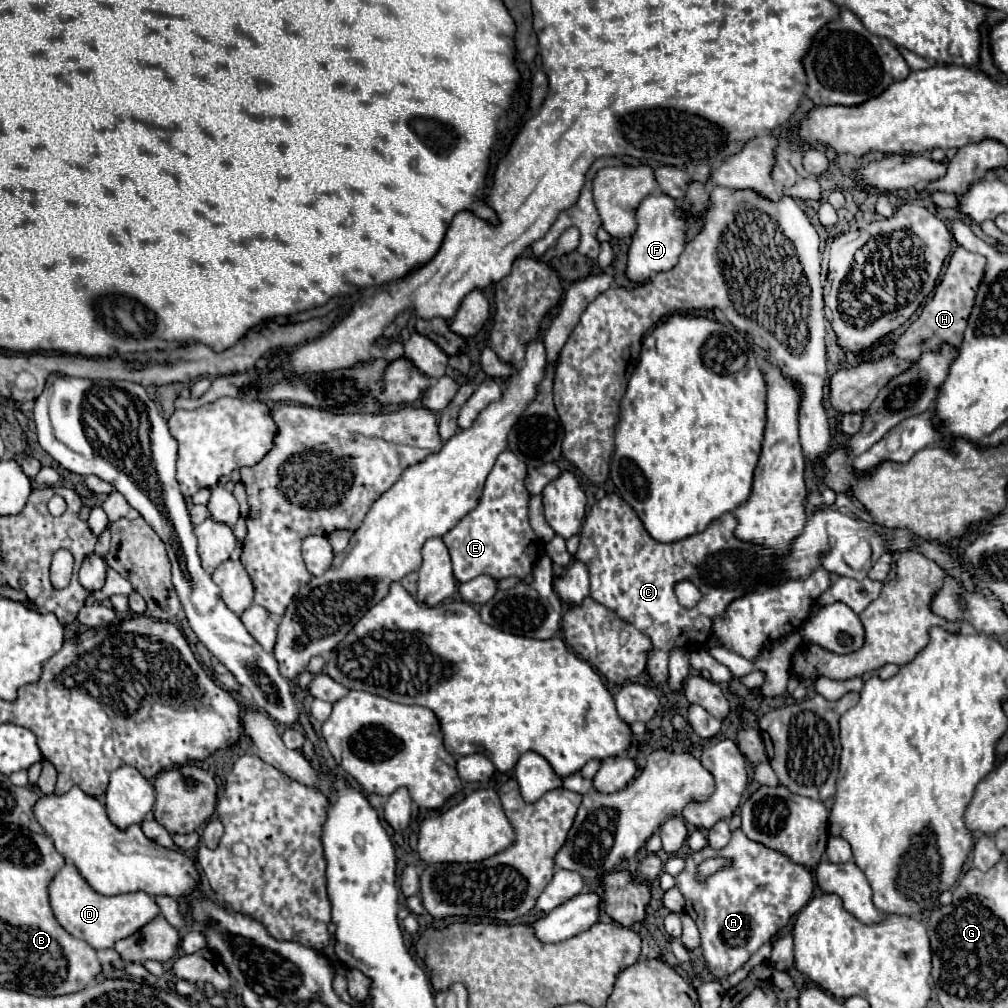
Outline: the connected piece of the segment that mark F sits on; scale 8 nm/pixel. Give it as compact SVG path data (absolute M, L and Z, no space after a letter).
M653 193L641 201L635 211L635 219L637 229L627 251L625 275L631 283L639 285L649 281L655 273L669 271L677 263L681 251L685 249L685 221L681 217L675 217L675 199L661 193Z

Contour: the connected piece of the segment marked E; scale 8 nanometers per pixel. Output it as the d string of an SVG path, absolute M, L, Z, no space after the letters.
M505 449L487 475L477 507L441 537L451 553L453 575L459 583L471 581L481 573L497 579L515 575L521 581L531 581L531 569L539 559L543 541L533 533L527 521L529 493L523 485L525 469L525 463L519 461L513 451Z

